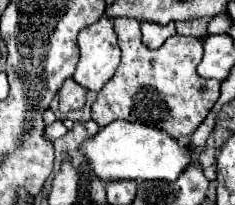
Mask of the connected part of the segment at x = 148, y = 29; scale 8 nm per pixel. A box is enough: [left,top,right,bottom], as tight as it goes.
[140,22,172,50]

